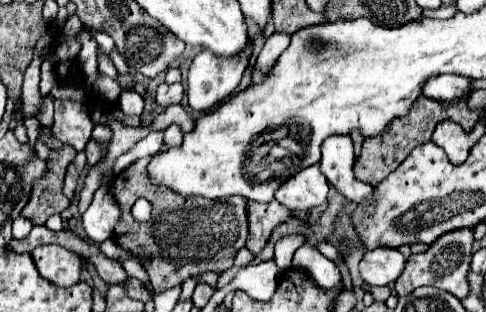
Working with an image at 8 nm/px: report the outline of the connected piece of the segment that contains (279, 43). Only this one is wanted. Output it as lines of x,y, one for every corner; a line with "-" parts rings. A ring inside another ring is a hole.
274,32
274,34
266,40
262,52
258,54
254,68
266,70
268,66
272,66
272,62
276,62
276,58
288,48
288,44
290,44
290,34
286,34
286,32

